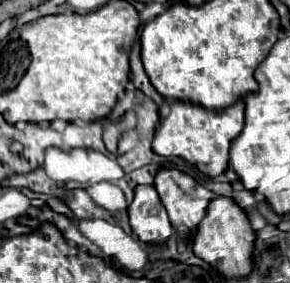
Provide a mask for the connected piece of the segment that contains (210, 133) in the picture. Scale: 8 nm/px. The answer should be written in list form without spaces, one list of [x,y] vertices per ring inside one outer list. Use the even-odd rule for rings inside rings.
[[[173,100],[169,116],[157,128],[153,150],[161,156],[179,156],[195,164],[207,176],[219,176],[227,170],[231,140],[237,138],[237,134],[243,130],[245,122],[243,110],[245,110],[243,100],[237,100],[233,106],[225,110],[207,110],[197,104]]]

